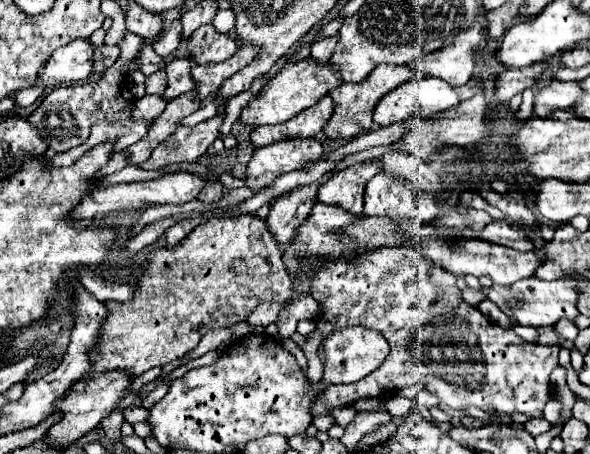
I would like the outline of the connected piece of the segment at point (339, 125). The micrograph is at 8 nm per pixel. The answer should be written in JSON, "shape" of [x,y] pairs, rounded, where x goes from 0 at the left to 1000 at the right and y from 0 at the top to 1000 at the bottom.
{"shape":[[[646,141],[642,150],[636,150],[636,159],[629,159],[625,176],[615,185],[578,185],[571,194],[564,194],[558,203],[558,211],[564,216],[568,242],[564,256],[558,260],[558,269],[551,273],[547,291],[554,304],[598,304],[608,291],[622,291],[629,286],[632,273],[632,242],[636,229],[656,207],[663,203],[663,194],[673,194],[676,185],[683,185],[686,176],[693,176],[700,167],[700,159],[693,154],[693,145],[666,145],[666,141]]]}

